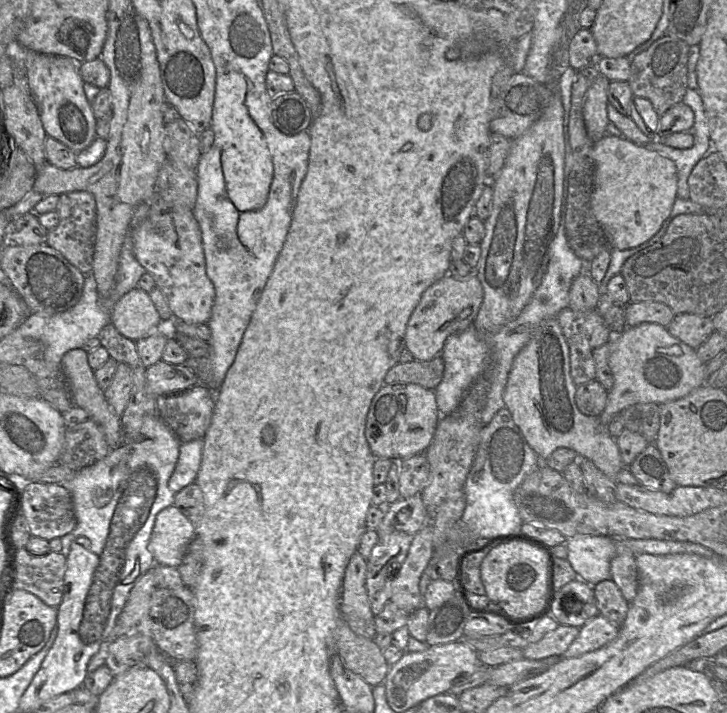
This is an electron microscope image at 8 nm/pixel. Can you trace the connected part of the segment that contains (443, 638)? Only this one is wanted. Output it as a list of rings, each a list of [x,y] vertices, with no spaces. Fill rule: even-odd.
[[[455,584],[456,591],[454,594],[444,603],[442,603],[440,606],[432,609],[429,611],[429,620],[428,620],[428,631],[427,631],[427,637],[425,640],[425,643],[427,643],[429,646],[435,646],[435,645],[443,645],[455,641],[460,641],[462,639],[463,631],[465,623],[470,615],[470,611],[468,609],[467,603],[464,599],[464,596],[461,592],[461,590],[458,588],[458,586]]]

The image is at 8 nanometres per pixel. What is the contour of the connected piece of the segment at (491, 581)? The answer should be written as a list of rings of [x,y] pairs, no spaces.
[[[510,541],[493,546],[482,560],[480,577],[485,595],[513,617],[539,611],[546,595],[547,558],[543,551],[527,543]]]

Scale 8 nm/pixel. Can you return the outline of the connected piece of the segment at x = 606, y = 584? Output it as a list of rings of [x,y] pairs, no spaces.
[[[603,580],[593,587],[599,614],[620,627],[624,622],[629,603],[613,580]]]

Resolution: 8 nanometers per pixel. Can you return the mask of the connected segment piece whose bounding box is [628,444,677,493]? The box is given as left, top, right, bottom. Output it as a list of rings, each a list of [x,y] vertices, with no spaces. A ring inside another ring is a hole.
[[[648,444],[628,468],[638,484],[649,490],[670,493],[677,487],[654,444]]]

